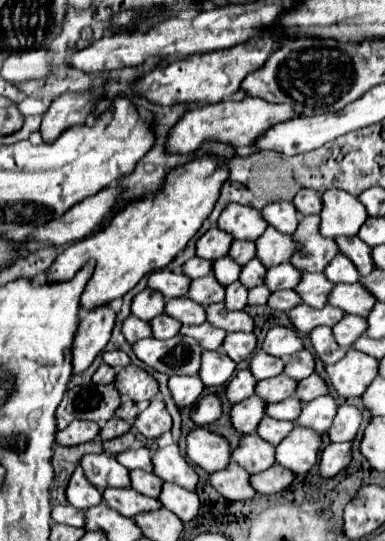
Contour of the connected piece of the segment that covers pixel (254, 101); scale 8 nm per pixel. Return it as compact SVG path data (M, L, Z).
M246 98L244 102L232 102L232 100L222 100L216 104L208 104L202 108L190 108L184 118L172 128L170 140L168 140L168 150L170 152L194 152L204 140L218 140L218 142L228 142L238 148L250 148L252 140L260 136L260 132L266 132L272 128L272 124L280 124L284 120L292 120L298 114L288 108L288 104L268 104L266 100L260 98Z

